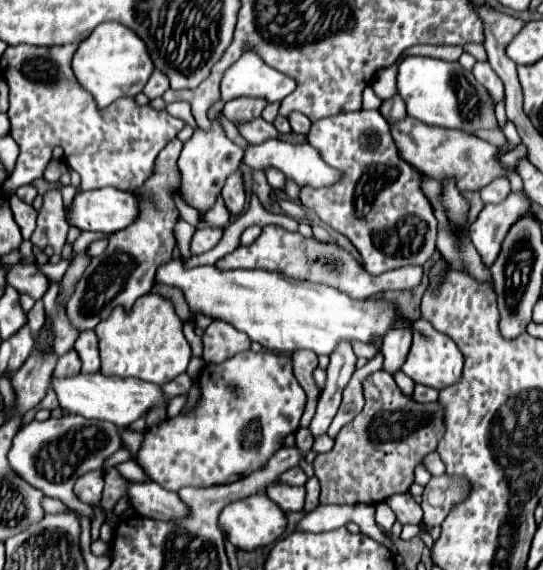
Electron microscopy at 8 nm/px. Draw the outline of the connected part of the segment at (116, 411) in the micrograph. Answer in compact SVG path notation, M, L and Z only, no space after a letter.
M101 371L91 373L91 377L83 377L83 373L75 377L51 377L51 389L57 395L59 407L63 411L83 415L87 419L103 419L111 421L119 427L131 425L135 419L145 415L151 405L167 405L161 395L161 387L153 383L145 383L139 379L121 379L121 377L105 377Z

